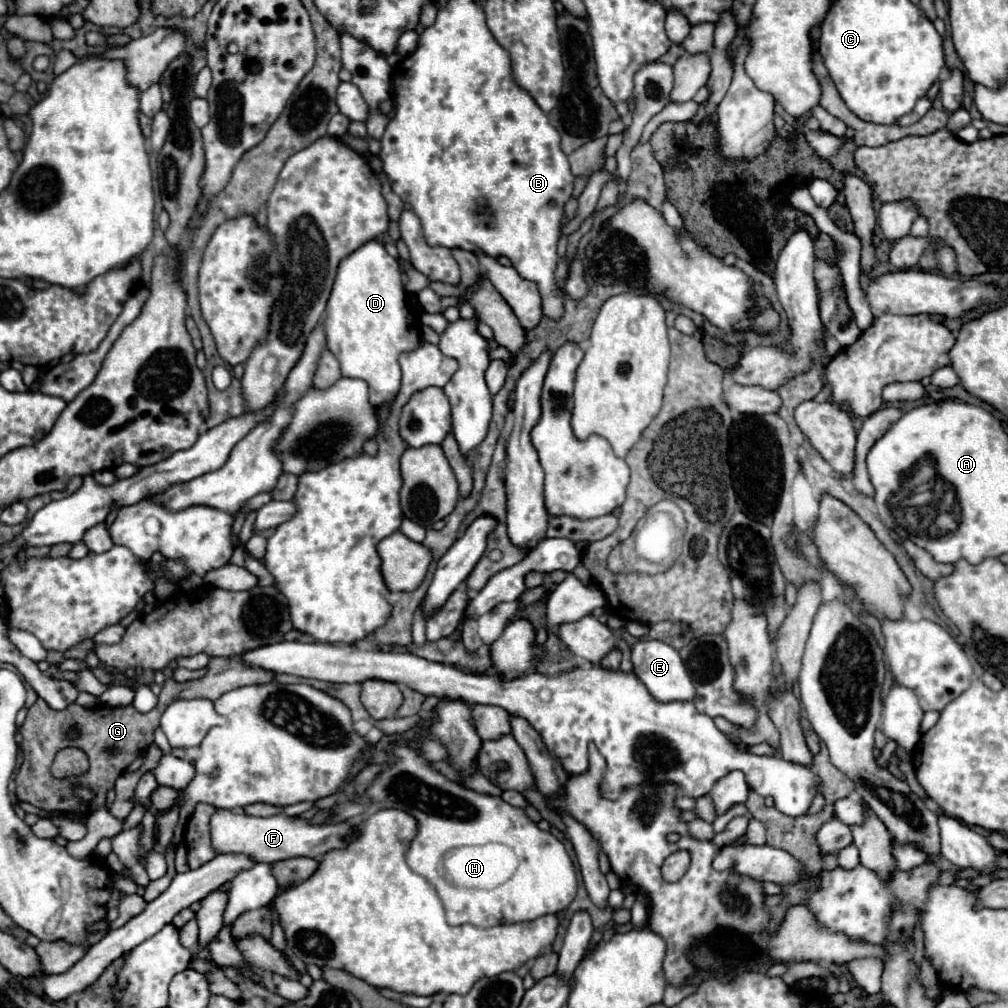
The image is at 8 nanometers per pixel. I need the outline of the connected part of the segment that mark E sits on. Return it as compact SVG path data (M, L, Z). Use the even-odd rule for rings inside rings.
M638 640L632 646L632 664L634 664L634 674L638 680L648 688L654 700L660 702L674 702L674 700L694 700L696 690L692 684L692 678L688 676L688 670L684 668L684 662L680 660L678 650L672 646L660 642L660 640Z

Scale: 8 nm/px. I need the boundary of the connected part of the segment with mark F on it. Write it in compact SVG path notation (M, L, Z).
M216 810L210 822L212 830L212 844L218 854L240 852L252 856L256 862L278 862L294 856L308 856L318 858L332 848L342 848L346 834L352 830L350 822L342 824L320 824L312 826L306 818L290 818L286 814L270 816L270 818L256 818L248 814L236 814L232 810Z

